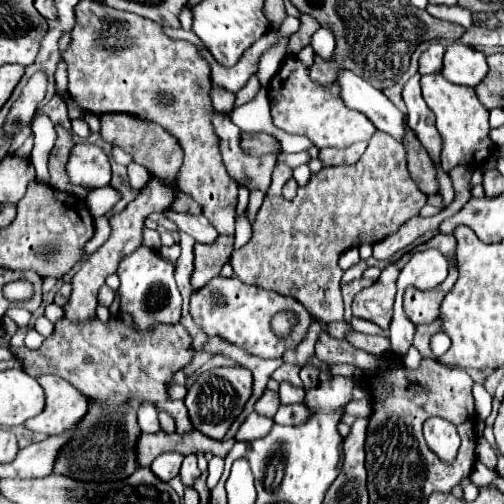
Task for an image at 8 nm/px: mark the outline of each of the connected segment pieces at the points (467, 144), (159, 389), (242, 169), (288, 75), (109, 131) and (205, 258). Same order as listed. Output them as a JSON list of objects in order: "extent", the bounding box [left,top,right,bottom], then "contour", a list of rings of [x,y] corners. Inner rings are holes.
[{"extent":[421,74,495,170],"contour":[[[427,74],[421,78],[421,88],[423,88],[423,98],[431,112],[437,118],[437,130],[443,140],[441,148],[441,164],[443,170],[451,170],[459,164],[475,166],[479,168],[491,150],[495,150],[491,138],[489,138],[489,110],[479,102],[477,94],[473,88],[467,86],[457,86],[449,80],[445,80],[441,74]]]},{"extent":[13,312,193,482],"contour":[[[121,312],[111,316],[107,322],[99,322],[97,316],[83,320],[83,322],[71,322],[67,318],[59,320],[55,324],[55,332],[43,340],[43,344],[37,350],[29,350],[27,346],[13,348],[15,358],[23,364],[23,370],[39,378],[43,374],[57,374],[65,378],[67,382],[73,382],[91,402],[91,408],[87,416],[81,420],[81,424],[73,430],[71,440],[61,446],[53,474],[63,474],[67,478],[79,480],[79,482],[115,482],[131,476],[137,466],[137,440],[141,436],[141,428],[137,424],[137,410],[141,404],[151,404],[159,410],[165,410],[175,420],[176,432],[185,433],[191,431],[187,406],[183,400],[169,398],[169,382],[173,380],[177,370],[183,370],[193,360],[193,338],[189,332],[177,322],[177,324],[157,324],[149,330],[139,330],[133,326],[133,320]]]},{"extent":[213,114,277,194],"contour":[[[215,114],[213,126],[217,130],[217,136],[221,138],[221,154],[229,176],[239,186],[247,186],[249,190],[261,190],[263,194],[267,194],[277,158],[273,158],[273,154],[267,154],[265,158],[253,158],[245,154],[241,150],[241,130],[231,122],[227,114]]]},{"extent":[269,56,377,148],"contour":[[[287,56],[279,72],[271,78],[269,102],[275,128],[287,134],[307,136],[317,148],[347,148],[355,142],[369,140],[377,130],[365,114],[345,106],[341,100],[341,88],[337,84],[321,86],[313,82],[309,78],[309,68],[297,56]]]},{"extent":[99,114,181,180],"contour":[[[103,114],[99,134],[107,144],[119,146],[127,154],[131,154],[133,160],[145,166],[153,176],[173,180],[177,170],[181,168],[181,146],[173,136],[169,136],[167,130],[161,130],[161,126],[153,126],[151,122],[139,122],[139,118],[133,118],[129,114]]]},{"extent":[193,236,233,290],"contour":[[[219,236],[215,246],[195,244],[195,270],[193,270],[193,290],[201,290],[209,284],[211,278],[215,278],[223,264],[229,262],[233,252],[233,236]]]}]

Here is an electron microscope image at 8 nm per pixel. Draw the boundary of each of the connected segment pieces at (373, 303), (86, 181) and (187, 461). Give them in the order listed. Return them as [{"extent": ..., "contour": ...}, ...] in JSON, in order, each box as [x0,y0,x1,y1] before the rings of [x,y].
[{"extent":[353,252,412,330],"contour":[[[408,252],[397,262],[387,264],[381,272],[381,276],[377,278],[377,282],[365,290],[361,290],[355,300],[353,300],[353,316],[357,318],[365,318],[373,324],[377,324],[379,328],[387,330],[391,316],[393,316],[393,302],[395,302],[395,294],[397,294],[397,276],[401,272],[401,268],[410,260],[412,252]]]},{"extent":[67,144,111,188],"contour":[[[75,144],[67,162],[67,174],[77,186],[101,188],[111,182],[109,158],[95,144]]]},{"extent":[181,454,201,486],"contour":[[[187,454],[183,458],[183,464],[181,464],[181,478],[183,478],[183,484],[185,486],[193,486],[195,480],[201,476],[201,470],[197,468],[197,456],[195,454]]]}]

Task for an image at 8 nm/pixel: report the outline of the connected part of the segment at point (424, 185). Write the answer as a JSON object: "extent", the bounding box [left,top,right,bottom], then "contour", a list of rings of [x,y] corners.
{"extent":[405,130,439,196],"contour":[[[409,130],[409,138],[405,138],[405,150],[407,150],[411,178],[417,182],[419,190],[425,192],[427,196],[439,194],[439,182],[437,182],[433,162],[427,152],[419,150],[419,140],[415,138],[415,134],[411,130]]]}

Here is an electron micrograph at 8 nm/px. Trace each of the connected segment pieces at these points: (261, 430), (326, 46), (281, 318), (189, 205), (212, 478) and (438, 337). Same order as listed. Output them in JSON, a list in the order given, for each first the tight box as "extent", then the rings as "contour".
[{"extent":[235,411,273,440],"contour":[[[253,411],[247,416],[247,420],[241,424],[241,428],[239,428],[235,438],[237,440],[257,440],[257,438],[263,438],[263,436],[267,436],[273,425],[273,419],[259,416],[257,412]]]},{"extent":[311,28,335,58],"contour":[[[321,28],[317,30],[317,34],[313,34],[313,42],[311,42],[315,54],[319,54],[321,58],[331,58],[333,50],[335,50],[335,38],[333,32],[329,28]]]},{"extent":[273,312,297,336],"contour":[[[289,312],[277,314],[277,318],[273,318],[273,330],[275,330],[279,336],[285,336],[285,334],[289,334],[289,330],[291,330],[291,326],[293,326],[295,320],[297,320],[297,318],[295,318],[293,314],[289,314]]]},{"extent":[171,194,201,214],"contour":[[[177,194],[177,202],[173,202],[171,210],[187,212],[187,214],[201,214],[201,206],[193,198],[185,198],[185,194]]]},{"extent":[207,456,223,488],"contour":[[[213,456],[213,458],[209,460],[209,478],[207,478],[207,486],[213,488],[213,486],[219,482],[221,474],[223,474],[223,458]]]},{"extent":[431,332,451,356],"contour":[[[441,332],[441,334],[435,334],[435,336],[431,338],[431,350],[433,350],[435,356],[443,356],[443,354],[449,350],[449,346],[451,346],[451,340],[445,338],[443,332]]]}]

